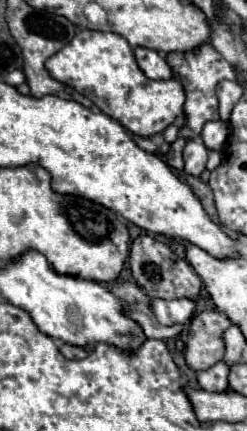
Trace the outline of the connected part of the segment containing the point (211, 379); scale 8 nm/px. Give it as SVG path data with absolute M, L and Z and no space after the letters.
M224 362L214 364L208 370L198 372L198 384L208 392L226 392L228 390L228 366Z

